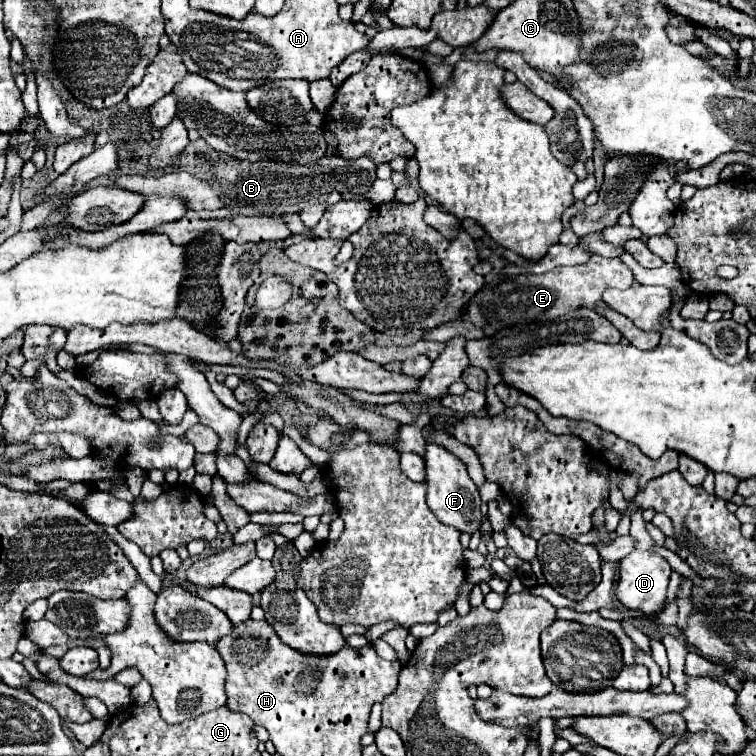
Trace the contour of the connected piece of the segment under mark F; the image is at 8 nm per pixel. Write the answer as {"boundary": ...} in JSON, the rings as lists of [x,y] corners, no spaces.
{"boundary":[[[430,443],[426,445],[426,485],[428,485],[428,507],[434,511],[434,515],[444,523],[460,529],[462,533],[474,533],[480,529],[480,519],[482,519],[482,499],[478,495],[478,487],[474,481],[468,477],[466,465],[448,453],[444,447]]]}

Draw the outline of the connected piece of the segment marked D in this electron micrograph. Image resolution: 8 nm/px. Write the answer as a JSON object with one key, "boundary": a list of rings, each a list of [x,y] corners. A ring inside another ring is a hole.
{"boundary":[[[634,511],[630,519],[632,519],[630,535],[636,539],[636,549],[620,561],[620,577],[618,577],[618,585],[616,585],[616,599],[626,609],[640,611],[640,613],[650,617],[650,615],[656,615],[656,613],[662,611],[672,569],[670,569],[666,559],[662,559],[660,555],[656,555],[650,549],[654,545],[654,541],[650,537],[650,533],[646,531],[646,521],[642,519],[642,511]]]}

